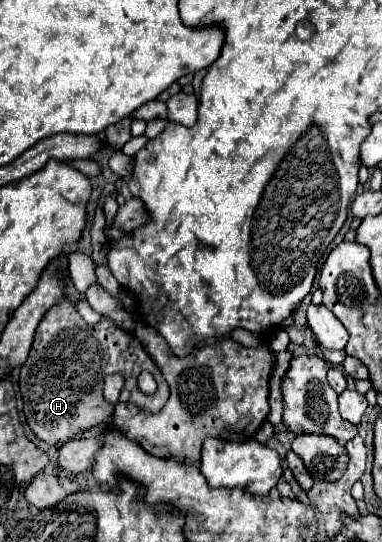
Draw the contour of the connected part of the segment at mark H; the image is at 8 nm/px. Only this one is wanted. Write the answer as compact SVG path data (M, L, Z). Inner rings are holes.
M62 271L62 275L64 281L68 281L64 285L64 299L44 313L36 327L30 355L20 369L20 393L28 425L54 449L58 449L72 435L92 431L112 417L114 405L102 395L104 377L110 373L122 373L126 379L120 391L120 401L132 401L152 413L158 413L170 395L168 383L138 337L122 331L108 317L102 317L94 327L86 325L76 311L76 303L82 301L82 293L74 289L66 271ZM144 369L150 371L158 383L158 389L152 395L142 393L136 383L140 371Z

